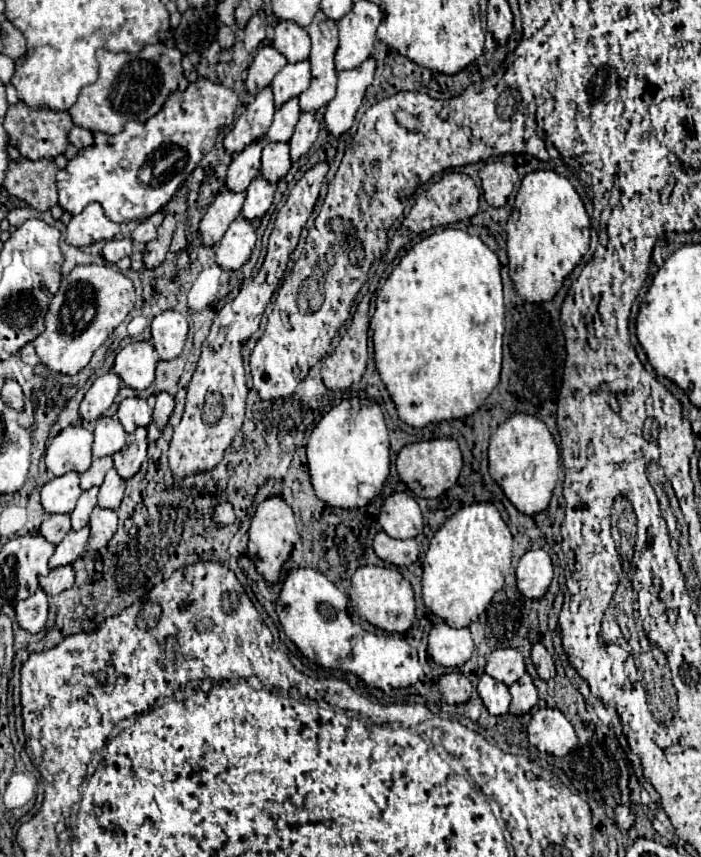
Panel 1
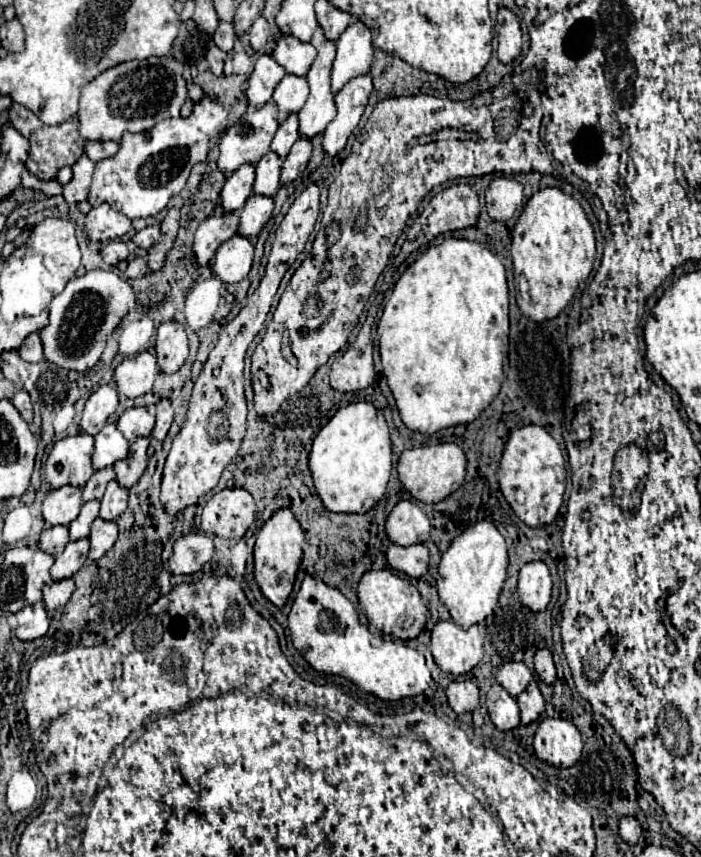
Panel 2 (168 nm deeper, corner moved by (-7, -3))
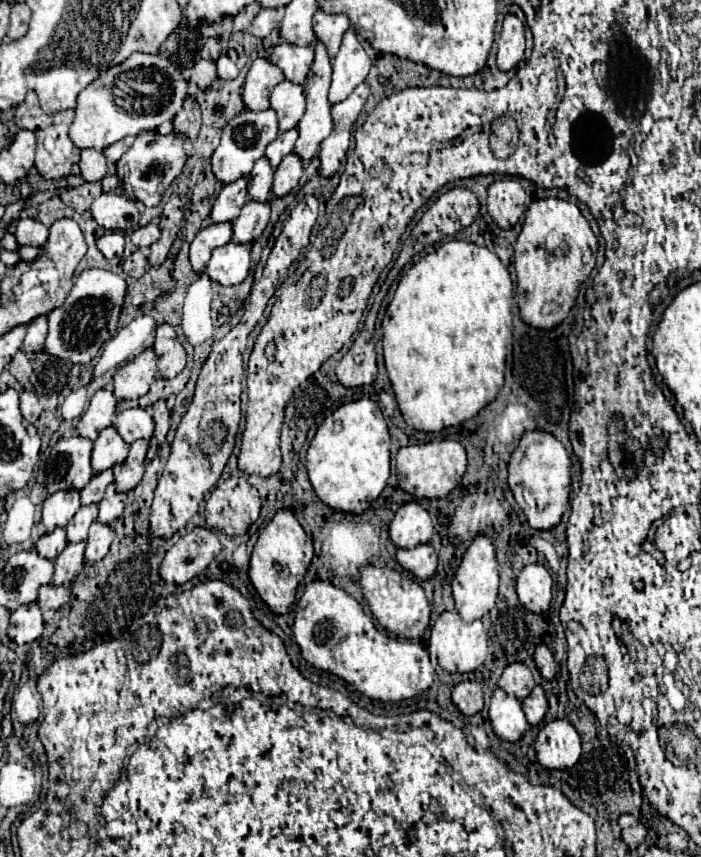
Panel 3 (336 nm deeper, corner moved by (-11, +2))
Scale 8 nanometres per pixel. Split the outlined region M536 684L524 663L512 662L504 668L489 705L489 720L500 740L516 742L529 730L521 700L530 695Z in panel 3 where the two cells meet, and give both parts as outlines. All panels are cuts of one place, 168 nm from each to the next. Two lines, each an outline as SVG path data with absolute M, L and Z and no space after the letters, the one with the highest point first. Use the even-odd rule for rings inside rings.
M520 662L509 663L497 681L497 686L518 700L525 699L526 696L530 695L536 684L530 668Z
M500 686L493 691L489 705L489 720L492 722L492 729L500 740L516 742L530 728L522 709L521 700L508 695Z

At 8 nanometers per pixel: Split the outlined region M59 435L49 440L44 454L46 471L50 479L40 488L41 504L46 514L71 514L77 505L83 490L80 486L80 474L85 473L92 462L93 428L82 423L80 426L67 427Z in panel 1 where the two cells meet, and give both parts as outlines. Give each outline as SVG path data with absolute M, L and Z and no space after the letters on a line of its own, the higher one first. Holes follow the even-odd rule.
M82 423L67 427L49 440L44 454L46 471L50 477L65 473L85 473L92 462L93 428Z
M70 472L60 477L52 476L40 488L43 509L46 514L71 514L83 490L80 486L80 473Z

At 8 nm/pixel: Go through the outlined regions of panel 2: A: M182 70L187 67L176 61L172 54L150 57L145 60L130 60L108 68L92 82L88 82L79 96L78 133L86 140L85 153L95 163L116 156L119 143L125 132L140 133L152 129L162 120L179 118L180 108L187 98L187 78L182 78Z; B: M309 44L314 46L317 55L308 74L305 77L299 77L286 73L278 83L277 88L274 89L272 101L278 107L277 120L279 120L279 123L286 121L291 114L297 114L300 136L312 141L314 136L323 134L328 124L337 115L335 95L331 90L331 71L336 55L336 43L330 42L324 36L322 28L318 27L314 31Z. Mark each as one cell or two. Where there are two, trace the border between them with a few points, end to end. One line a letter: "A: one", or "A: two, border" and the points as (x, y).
A: two, border (87, 141), (113, 140), (119, 142)
B: two, border (305, 76), (308, 95), (297, 113)

